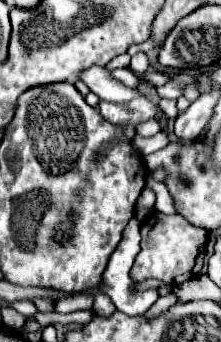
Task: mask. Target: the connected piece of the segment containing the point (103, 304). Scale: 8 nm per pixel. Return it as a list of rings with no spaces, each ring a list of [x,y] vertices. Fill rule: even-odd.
[[[96,286],[96,288],[90,288],[90,290],[86,290],[86,292],[92,292],[92,294],[94,294],[94,314],[96,314],[96,316],[108,318],[108,316],[112,316],[112,314],[116,312],[116,308],[112,306],[112,300],[110,300],[106,294],[98,292],[98,286]]]

